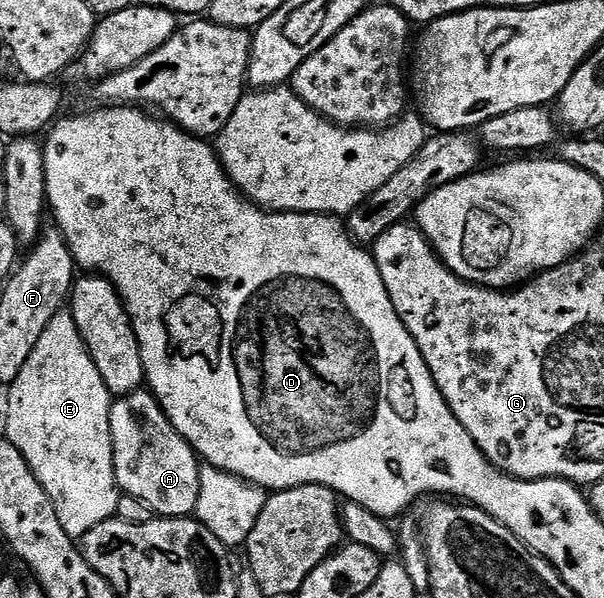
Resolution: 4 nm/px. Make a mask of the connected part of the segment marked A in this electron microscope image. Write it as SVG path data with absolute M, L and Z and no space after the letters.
M150 391L130 393L111 406L115 478L124 494L143 501L159 517L189 517L199 498L200 458L169 423L159 400Z

